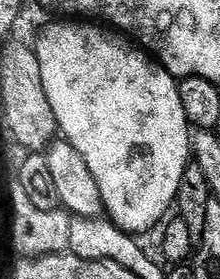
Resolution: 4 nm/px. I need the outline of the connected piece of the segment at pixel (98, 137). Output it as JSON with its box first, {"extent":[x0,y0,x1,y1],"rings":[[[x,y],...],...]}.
{"extent":[34,19,191,234],"rings":[[[70,19],[63,20],[63,22],[63,25],[48,26],[39,35],[38,42],[34,45],[34,61],[38,64],[36,81],[40,86],[41,96],[48,106],[49,116],[53,117],[61,136],[75,150],[81,158],[81,162],[86,165],[92,179],[95,180],[105,209],[105,216],[113,222],[116,228],[126,234],[145,234],[153,229],[155,224],[161,222],[170,211],[168,210],[170,204],[173,203],[174,196],[177,195],[178,188],[182,185],[182,176],[186,173],[186,157],[188,161],[191,156],[191,138],[188,136],[188,122],[178,95],[178,81],[171,77],[165,69],[155,64],[141,48],[135,47],[129,40],[119,36],[117,32],[98,23],[75,23]]]}

